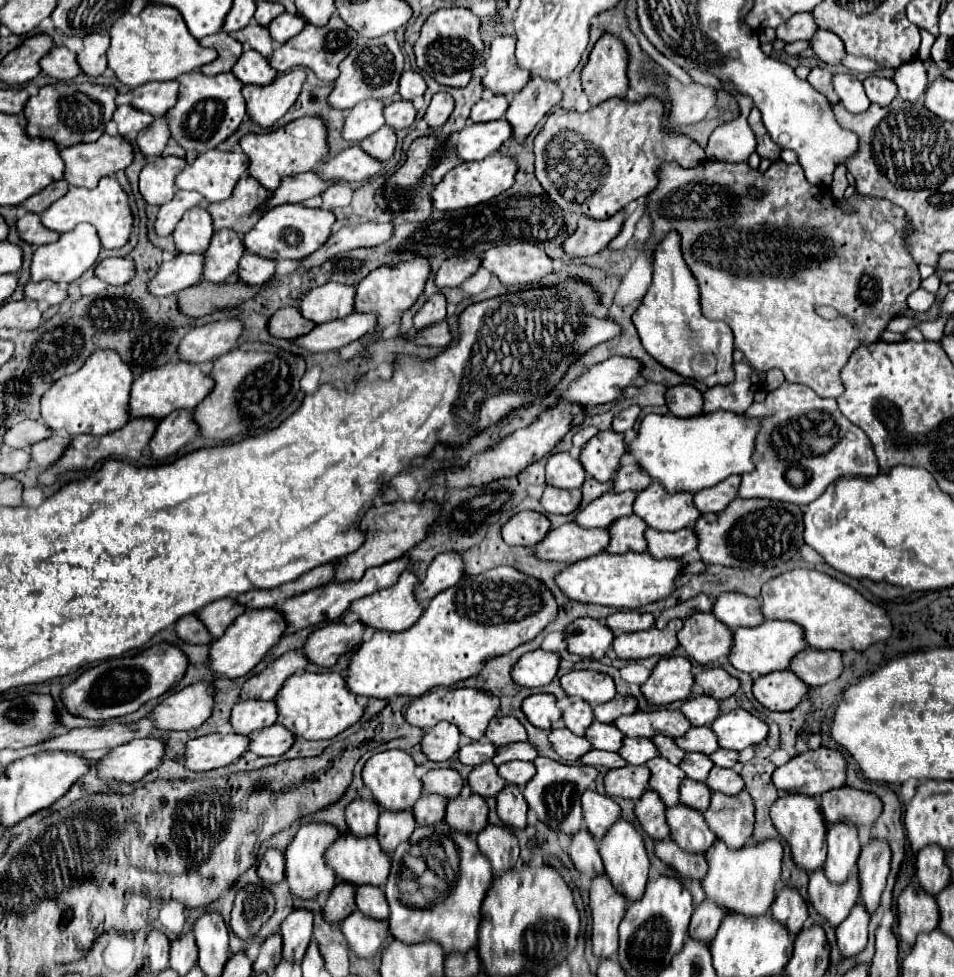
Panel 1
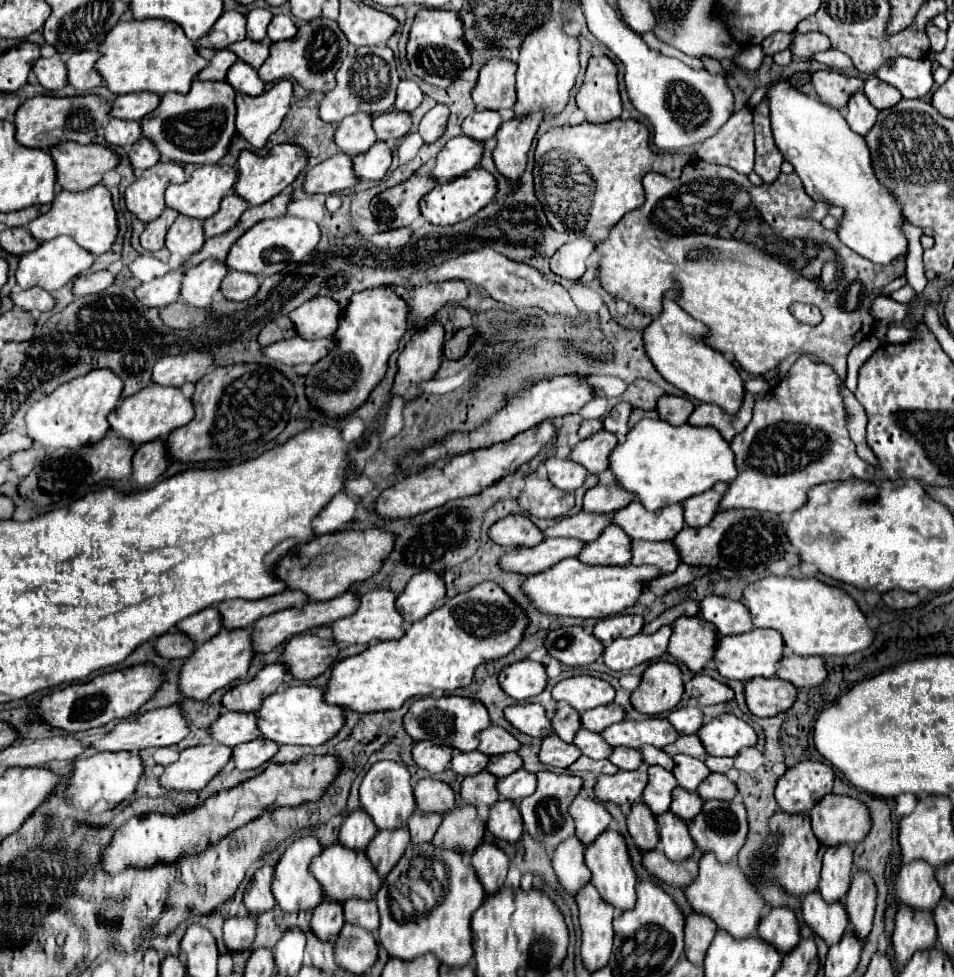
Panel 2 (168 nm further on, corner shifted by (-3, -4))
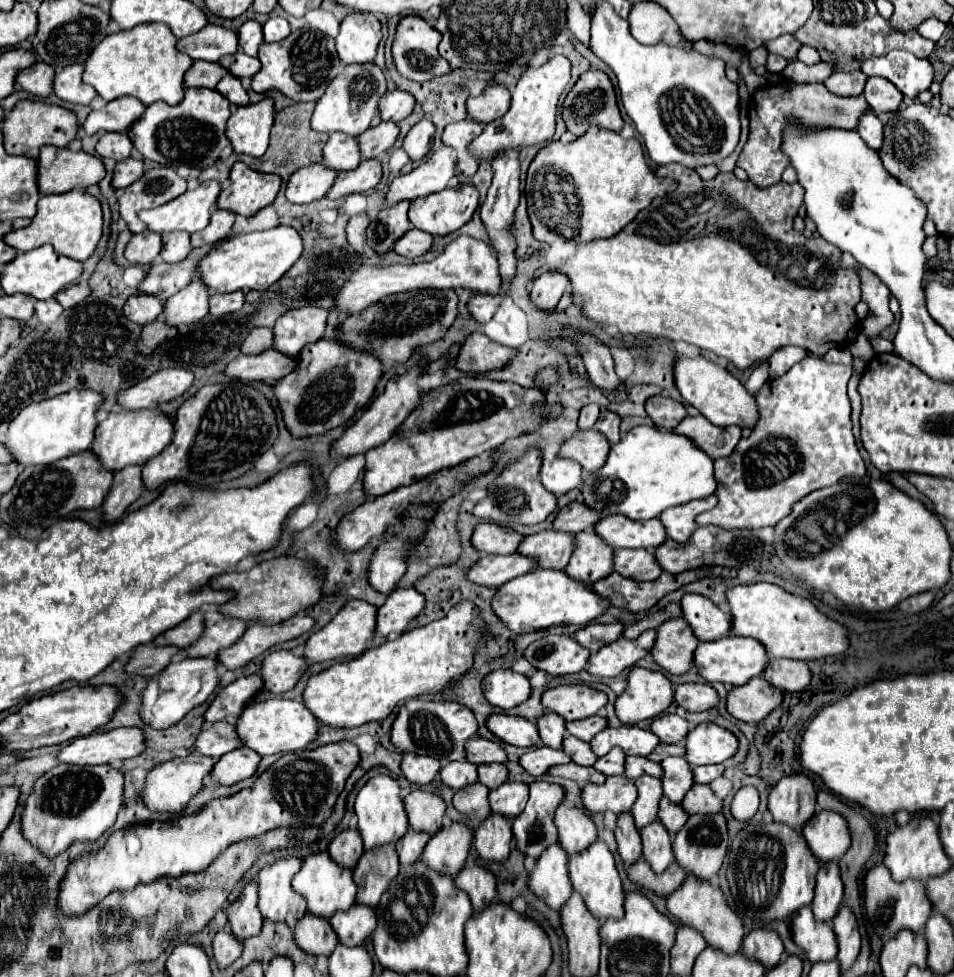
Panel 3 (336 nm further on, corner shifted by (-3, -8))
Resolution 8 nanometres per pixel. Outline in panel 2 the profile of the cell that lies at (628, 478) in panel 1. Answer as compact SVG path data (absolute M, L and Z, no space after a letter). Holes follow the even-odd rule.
M616 483L596 485L586 491L582 501L582 511L588 513L614 513L628 505L634 497L628 497L622 489L616 489Z

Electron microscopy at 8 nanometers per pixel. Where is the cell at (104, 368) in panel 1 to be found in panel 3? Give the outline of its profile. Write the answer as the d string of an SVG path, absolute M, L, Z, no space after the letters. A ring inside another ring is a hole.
M74 389L54 399L46 399L24 407L8 429L8 449L14 453L14 461L22 465L50 465L62 457L82 453L92 447L94 429L98 427L96 411L104 403L104 395L94 389Z

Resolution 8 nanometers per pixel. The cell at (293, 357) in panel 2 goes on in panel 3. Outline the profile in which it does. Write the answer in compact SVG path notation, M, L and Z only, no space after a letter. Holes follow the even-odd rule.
M268 349L258 355L240 355L226 367L226 375L242 381L278 381L296 369L296 359L280 353L278 349Z

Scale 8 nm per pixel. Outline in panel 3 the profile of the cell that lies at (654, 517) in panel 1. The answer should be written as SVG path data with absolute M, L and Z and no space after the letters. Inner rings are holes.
M608 515L602 517L594 531L604 537L606 543L610 543L614 549L630 547L630 549L656 549L666 541L664 525L660 525L660 519L652 521L632 521L628 517L620 515Z

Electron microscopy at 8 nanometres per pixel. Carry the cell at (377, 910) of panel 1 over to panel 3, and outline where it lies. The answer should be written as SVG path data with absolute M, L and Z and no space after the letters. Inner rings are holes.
M352 905L352 909L344 913L334 913L330 917L330 925L334 927L340 943L362 945L362 941L376 929L376 915L368 905Z

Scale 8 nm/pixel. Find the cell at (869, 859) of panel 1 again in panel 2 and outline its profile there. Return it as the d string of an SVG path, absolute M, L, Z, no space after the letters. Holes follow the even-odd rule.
M852 877L850 891L844 897L848 921L852 933L864 943L870 929L872 929L872 919L874 919L874 909L876 909L876 887L870 877Z

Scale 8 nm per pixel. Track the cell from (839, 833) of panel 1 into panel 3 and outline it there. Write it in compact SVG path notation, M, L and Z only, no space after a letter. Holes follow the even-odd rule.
M838 861L824 863L816 877L816 895L812 901L812 911L818 921L832 919L842 905L844 885L840 881L840 869L836 869L836 865Z

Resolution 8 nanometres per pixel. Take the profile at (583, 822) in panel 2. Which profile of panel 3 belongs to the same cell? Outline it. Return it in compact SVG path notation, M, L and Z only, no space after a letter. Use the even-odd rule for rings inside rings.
M562 803L560 809L556 809L554 823L558 827L560 845L566 849L568 855L588 849L588 845L598 839L598 829L592 817L578 807L568 807L566 803Z

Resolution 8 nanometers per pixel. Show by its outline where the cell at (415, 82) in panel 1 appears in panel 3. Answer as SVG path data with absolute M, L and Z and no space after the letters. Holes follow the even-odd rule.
M394 89L380 99L380 117L382 121L400 123L414 111L414 97L402 89Z

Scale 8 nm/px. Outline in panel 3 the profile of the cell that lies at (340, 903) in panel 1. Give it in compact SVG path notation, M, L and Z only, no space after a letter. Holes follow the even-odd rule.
M306 913L294 927L294 939L302 951L310 955L330 955L336 947L336 933L322 917L312 917Z

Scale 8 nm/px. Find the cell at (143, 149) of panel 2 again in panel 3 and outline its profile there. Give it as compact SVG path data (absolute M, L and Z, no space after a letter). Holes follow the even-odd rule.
M128 157L128 159L124 159L124 161L120 161L120 163L116 165L112 185L114 185L116 189L126 189L126 187L132 185L134 181L138 181L142 175L144 175L144 159Z

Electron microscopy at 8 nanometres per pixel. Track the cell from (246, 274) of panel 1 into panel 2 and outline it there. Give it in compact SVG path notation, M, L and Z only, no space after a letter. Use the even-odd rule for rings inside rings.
M226 273L220 291L228 301L246 301L256 295L258 279L250 273Z

